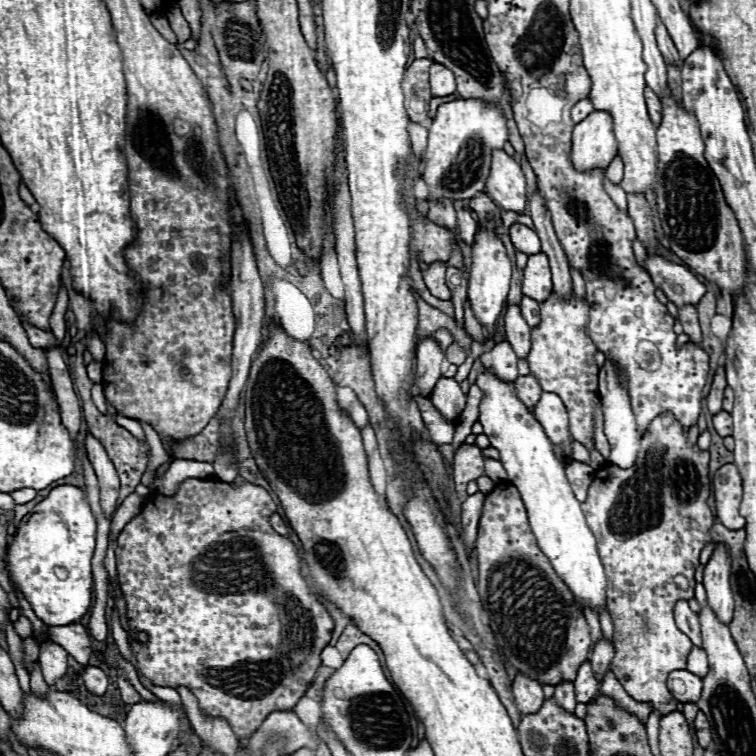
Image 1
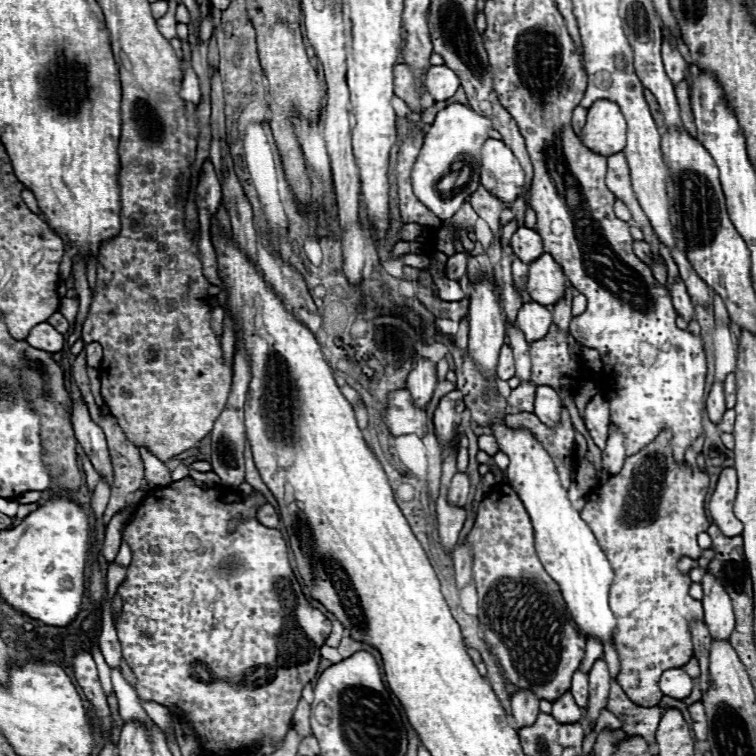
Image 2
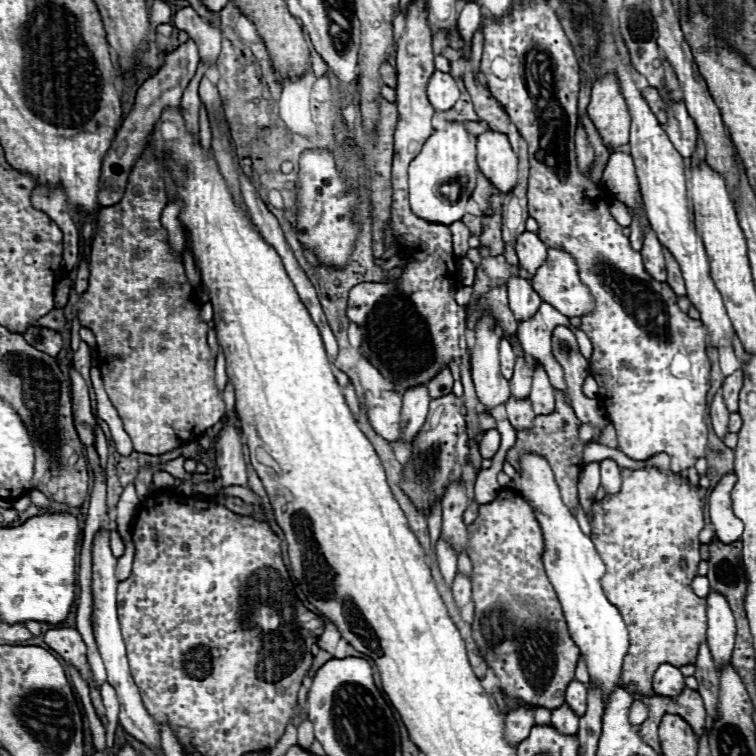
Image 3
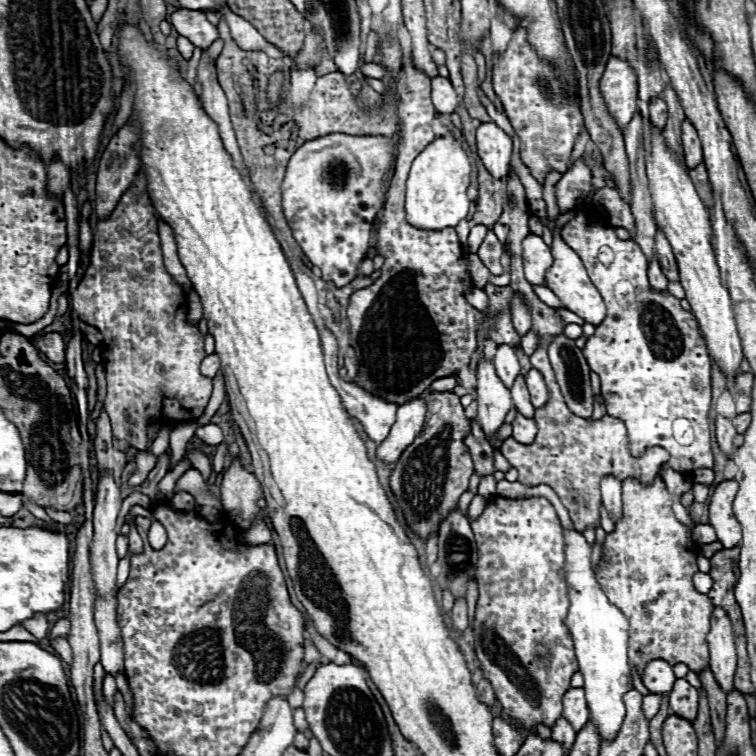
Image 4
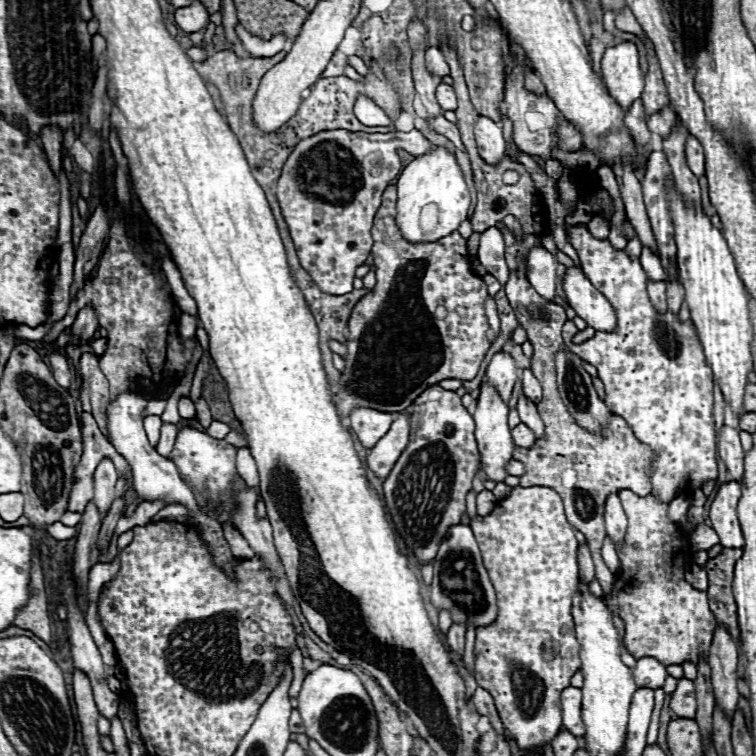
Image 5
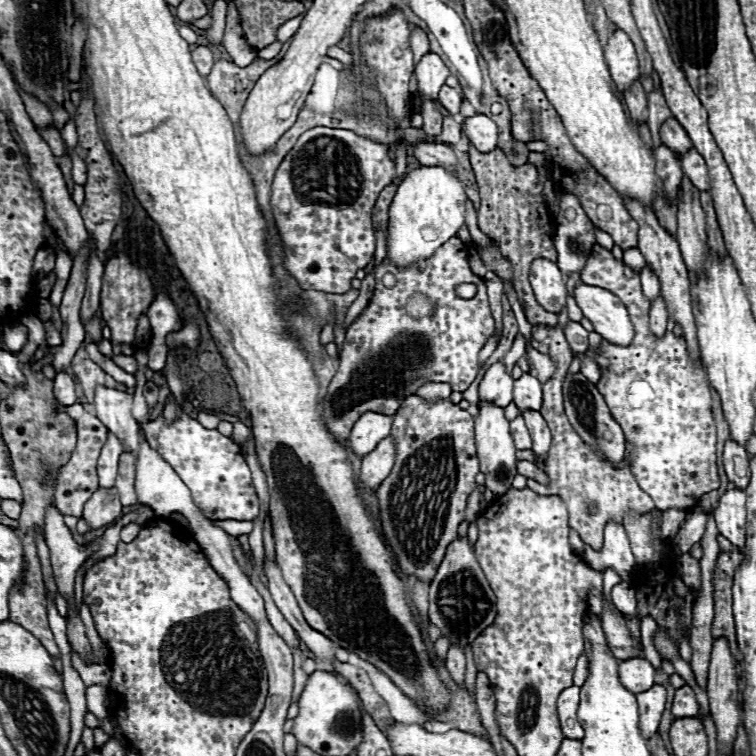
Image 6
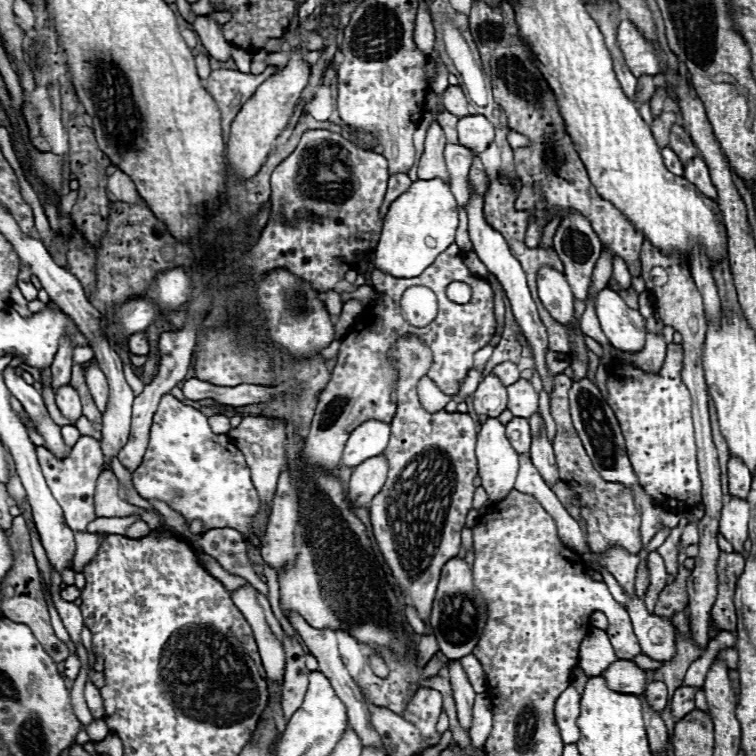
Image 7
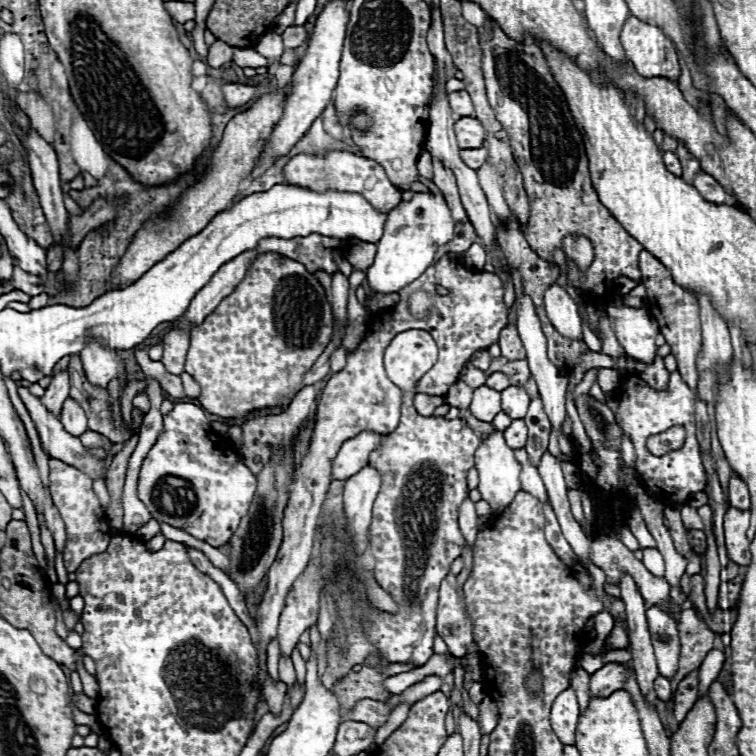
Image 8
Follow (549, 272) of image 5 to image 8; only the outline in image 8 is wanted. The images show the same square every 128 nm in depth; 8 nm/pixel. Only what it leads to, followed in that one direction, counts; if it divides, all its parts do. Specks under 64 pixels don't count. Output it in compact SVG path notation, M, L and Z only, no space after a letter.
M550 286L544 294L544 304L546 304L546 314L552 322L552 326L566 338L570 340L584 340L582 334L582 320L578 314L576 302L568 296L566 290L560 286Z

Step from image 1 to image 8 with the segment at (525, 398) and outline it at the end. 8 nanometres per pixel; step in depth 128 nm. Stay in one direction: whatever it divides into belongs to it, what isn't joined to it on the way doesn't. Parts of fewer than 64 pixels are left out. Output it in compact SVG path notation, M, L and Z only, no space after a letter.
M512 420L512 424L504 430L504 438L510 448L514 448L514 450L524 448L526 438L528 438L528 430L526 430L524 420Z

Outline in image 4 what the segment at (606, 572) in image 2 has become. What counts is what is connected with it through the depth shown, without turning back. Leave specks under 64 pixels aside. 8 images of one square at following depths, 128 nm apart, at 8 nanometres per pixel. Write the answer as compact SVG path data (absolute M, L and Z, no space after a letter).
M564 530L566 540L566 566L564 578L570 586L570 610L566 616L566 626L572 632L576 658L580 664L580 672L584 676L584 692L590 710L590 722L598 728L600 740L610 742L618 734L626 708L624 694L632 690L630 666L628 666L628 620L624 614L608 602L606 594L600 590L594 570L590 564L592 546L580 532Z

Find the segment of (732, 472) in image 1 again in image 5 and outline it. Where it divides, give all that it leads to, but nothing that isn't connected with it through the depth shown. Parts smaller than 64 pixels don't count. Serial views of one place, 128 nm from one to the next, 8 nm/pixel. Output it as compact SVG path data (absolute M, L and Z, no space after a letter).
M728 482L728 484L720 486L718 496L714 498L714 502L710 506L708 518L712 522L712 528L718 532L720 544L724 548L742 548L744 546L744 536L742 536L738 516L736 516L736 506L738 506L740 496L742 496L740 484Z

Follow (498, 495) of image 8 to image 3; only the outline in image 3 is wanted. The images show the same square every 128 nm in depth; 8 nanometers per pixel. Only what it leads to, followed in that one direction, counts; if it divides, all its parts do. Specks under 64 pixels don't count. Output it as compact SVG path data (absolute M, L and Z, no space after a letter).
M482 316L476 326L476 346L472 348L472 378L478 400L484 404L486 414L492 414L496 406L504 406L510 398L508 380L500 374L498 364L500 334L496 332L494 320Z

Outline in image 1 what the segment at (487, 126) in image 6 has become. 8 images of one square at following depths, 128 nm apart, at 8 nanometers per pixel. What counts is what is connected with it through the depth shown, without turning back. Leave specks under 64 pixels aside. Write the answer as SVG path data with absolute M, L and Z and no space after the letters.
M504 150L492 152L486 192L502 210L514 210L518 214L524 214L526 178L524 178L520 164L514 158L510 158Z

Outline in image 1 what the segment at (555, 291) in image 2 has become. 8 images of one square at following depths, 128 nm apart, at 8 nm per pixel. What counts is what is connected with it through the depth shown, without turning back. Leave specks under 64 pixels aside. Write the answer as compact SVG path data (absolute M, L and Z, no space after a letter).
M536 254L528 258L528 264L524 268L524 282L522 282L524 296L530 296L538 302L548 300L552 294L552 278L550 278L550 266L546 254Z

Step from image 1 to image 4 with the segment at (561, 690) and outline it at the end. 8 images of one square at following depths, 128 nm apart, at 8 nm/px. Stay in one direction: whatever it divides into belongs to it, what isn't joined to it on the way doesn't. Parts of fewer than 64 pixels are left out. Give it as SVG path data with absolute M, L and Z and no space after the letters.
M560 718L560 720L552 726L552 740L558 740L558 742L562 744L562 748L566 748L566 754L568 754L568 750L572 748L572 744L574 744L574 740L576 740L576 732L574 732L574 728L570 726L568 720Z

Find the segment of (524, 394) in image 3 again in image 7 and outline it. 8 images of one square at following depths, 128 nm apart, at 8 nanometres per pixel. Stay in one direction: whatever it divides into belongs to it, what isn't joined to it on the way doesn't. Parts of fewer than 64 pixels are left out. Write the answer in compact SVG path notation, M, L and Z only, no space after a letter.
M542 432L540 438L532 440L532 448L530 448L530 458L534 462L534 466L538 468L538 472L542 474L542 478L552 486L556 482L560 482L560 472L558 472L558 464L554 458L554 450L550 440L546 438L546 432Z

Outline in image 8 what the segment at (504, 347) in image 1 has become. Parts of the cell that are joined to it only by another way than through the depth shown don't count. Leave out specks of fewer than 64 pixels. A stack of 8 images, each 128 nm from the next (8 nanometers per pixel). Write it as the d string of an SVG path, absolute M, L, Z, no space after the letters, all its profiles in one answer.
M488 386L476 388L470 412L482 422L492 422L494 416L500 412L500 394Z

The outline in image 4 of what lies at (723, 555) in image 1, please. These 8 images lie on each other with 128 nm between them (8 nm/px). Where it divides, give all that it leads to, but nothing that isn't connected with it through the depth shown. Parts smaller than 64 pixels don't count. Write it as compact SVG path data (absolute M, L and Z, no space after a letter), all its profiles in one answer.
M714 608L712 628L708 632L710 646L710 670L718 682L718 686L728 694L734 690L734 672L736 672L736 650L734 650L734 634L728 614L722 608Z

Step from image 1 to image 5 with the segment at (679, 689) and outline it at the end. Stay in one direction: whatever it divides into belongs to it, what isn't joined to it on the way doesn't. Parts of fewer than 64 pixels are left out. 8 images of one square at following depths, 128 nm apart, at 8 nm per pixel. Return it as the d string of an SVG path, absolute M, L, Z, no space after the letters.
M640 658L636 660L636 666L630 670L632 678L638 688L662 688L664 680L668 676L666 666L660 664L656 658Z

